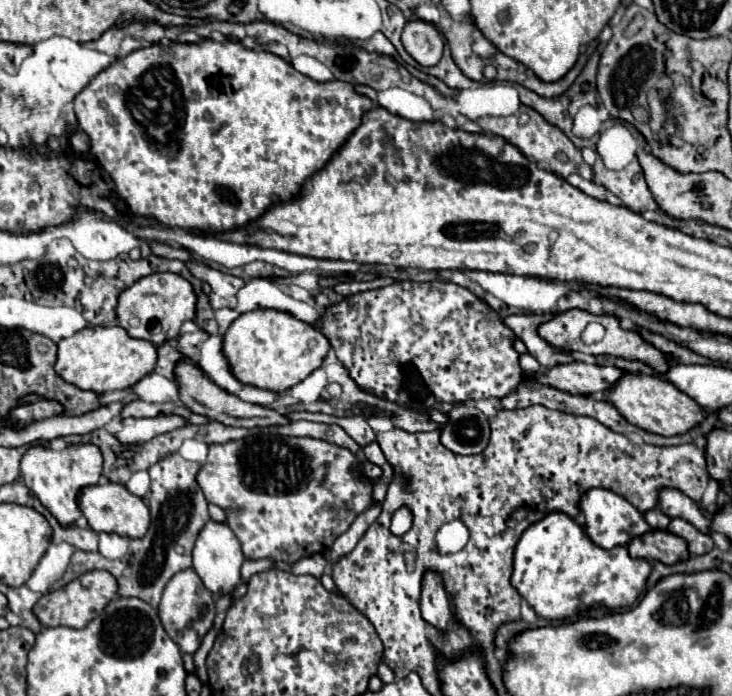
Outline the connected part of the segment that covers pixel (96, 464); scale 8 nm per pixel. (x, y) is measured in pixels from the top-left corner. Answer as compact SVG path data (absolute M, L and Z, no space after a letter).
M69 444L65 450L57 452L49 446L31 446L21 458L21 478L25 486L41 500L41 504L63 524L71 526L81 516L77 494L85 486L93 486L101 478L101 452L95 444Z

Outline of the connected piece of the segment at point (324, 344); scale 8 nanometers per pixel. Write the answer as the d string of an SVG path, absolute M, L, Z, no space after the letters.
M257 308L241 314L223 336L223 352L237 380L273 392L283 392L305 380L323 364L329 348L329 340L311 324L273 308Z

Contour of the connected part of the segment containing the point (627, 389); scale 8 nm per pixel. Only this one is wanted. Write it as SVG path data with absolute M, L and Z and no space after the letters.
M623 370L623 376L613 384L613 388L607 390L607 400L629 424L661 436L683 434L703 420L703 410L691 396L677 390L671 382L643 372Z

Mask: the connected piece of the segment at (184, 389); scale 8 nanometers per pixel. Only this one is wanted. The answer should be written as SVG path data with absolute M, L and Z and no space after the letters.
M183 360L177 368L175 368L175 376L177 376L177 384L179 384L179 392L181 392L181 400L183 404L195 412L195 414L205 414L217 422L229 424L229 426L243 426L243 428L253 428L253 426L275 426L275 424L289 424L289 420L265 406L257 406L257 404L249 404L239 400L233 394L227 394L225 390L217 388L199 368L195 368L193 362Z

